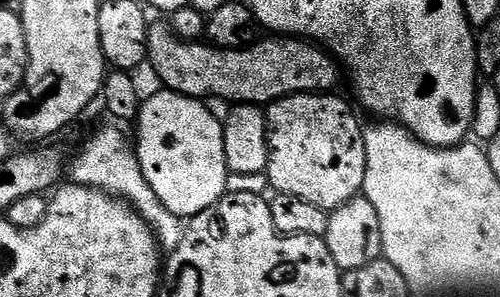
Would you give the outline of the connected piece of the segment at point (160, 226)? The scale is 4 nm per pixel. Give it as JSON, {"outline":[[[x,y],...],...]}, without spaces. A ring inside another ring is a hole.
{"outline":[[[103,128],[100,132],[93,133],[84,142],[83,149],[76,154],[75,161],[71,164],[70,179],[74,183],[84,184],[90,188],[100,188],[110,196],[118,196],[119,199],[126,200],[139,213],[139,217],[148,224],[156,237],[163,238],[171,235],[174,237],[180,231],[180,217],[174,216],[161,202],[161,198],[153,194],[153,186],[145,182],[145,174],[135,156],[132,141],[128,137],[126,140],[115,128]]]}

